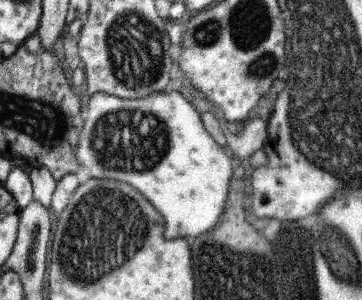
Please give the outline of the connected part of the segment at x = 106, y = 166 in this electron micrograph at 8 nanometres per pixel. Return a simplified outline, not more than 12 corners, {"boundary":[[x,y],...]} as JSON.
{"boundary":[[180,92],[87,103],[79,161],[165,237],[220,223],[234,173]]}

